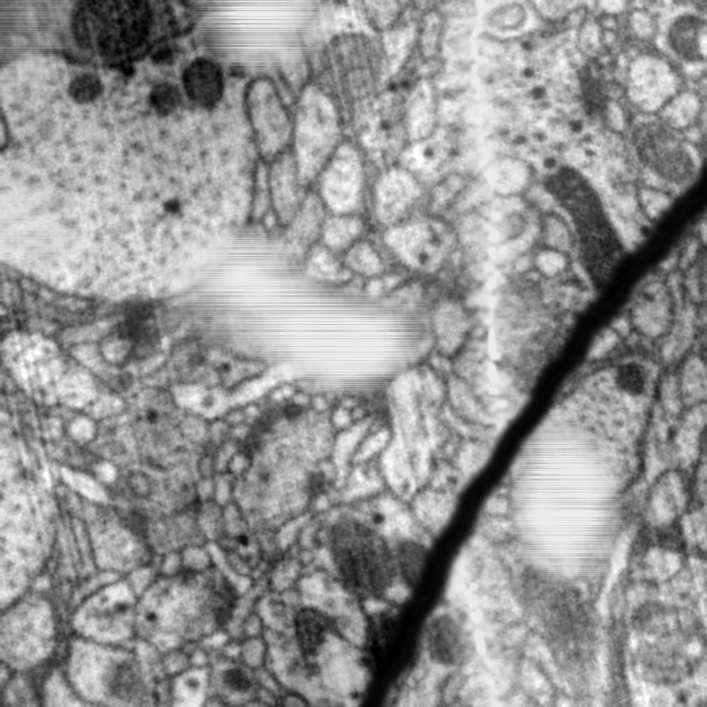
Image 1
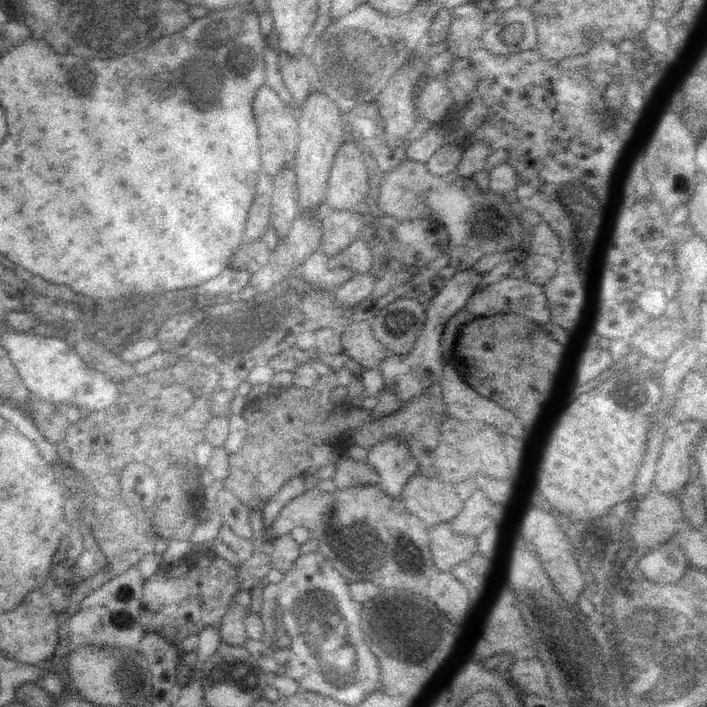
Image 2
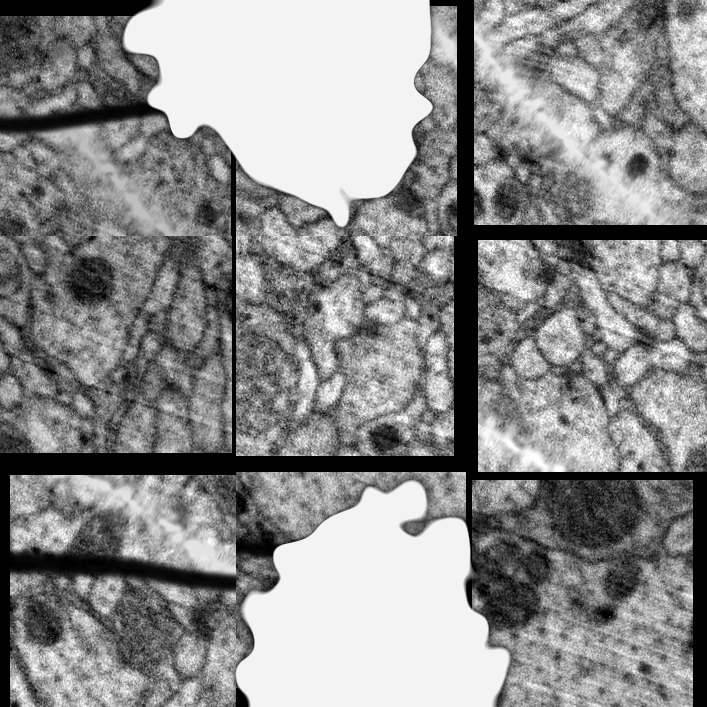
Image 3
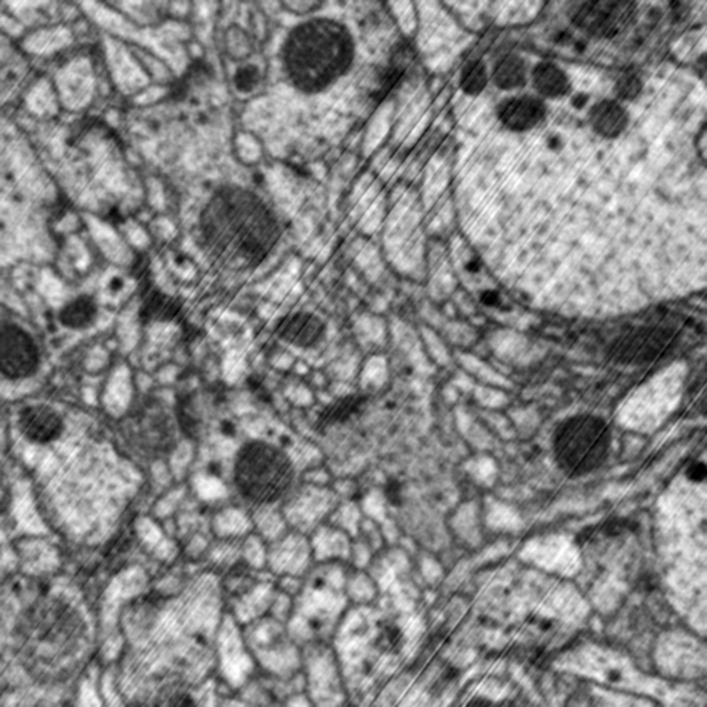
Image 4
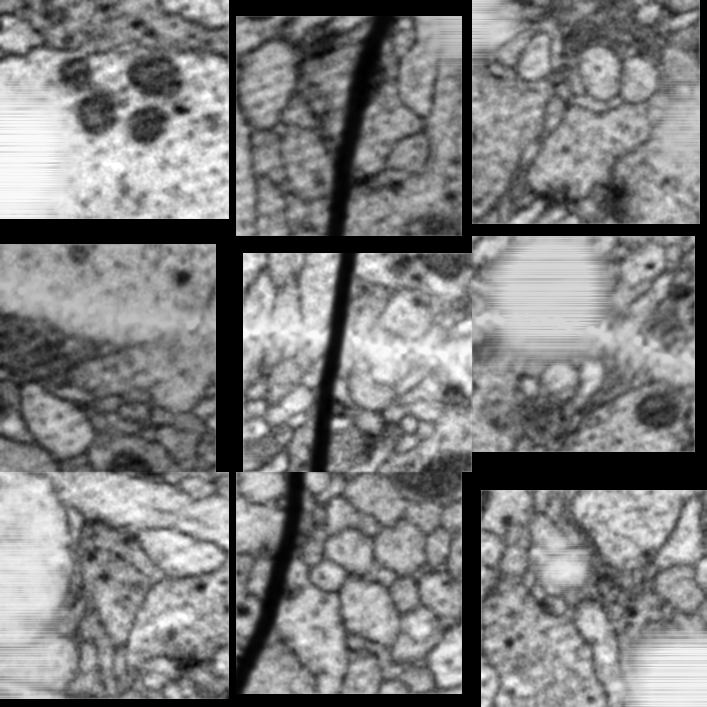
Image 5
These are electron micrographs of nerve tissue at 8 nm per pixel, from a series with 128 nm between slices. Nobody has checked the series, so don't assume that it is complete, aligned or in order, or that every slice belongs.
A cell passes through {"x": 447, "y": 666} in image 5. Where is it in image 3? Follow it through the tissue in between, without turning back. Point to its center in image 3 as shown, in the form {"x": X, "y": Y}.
{"x": 438, "y": 390}

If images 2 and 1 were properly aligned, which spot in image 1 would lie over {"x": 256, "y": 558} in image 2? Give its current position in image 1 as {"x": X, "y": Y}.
{"x": 260, "y": 572}

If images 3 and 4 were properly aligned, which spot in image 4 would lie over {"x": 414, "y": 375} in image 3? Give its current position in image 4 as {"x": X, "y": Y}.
{"x": 205, "y": 640}

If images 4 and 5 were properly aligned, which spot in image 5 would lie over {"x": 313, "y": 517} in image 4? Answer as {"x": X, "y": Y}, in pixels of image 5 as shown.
{"x": 376, "y": 501}

